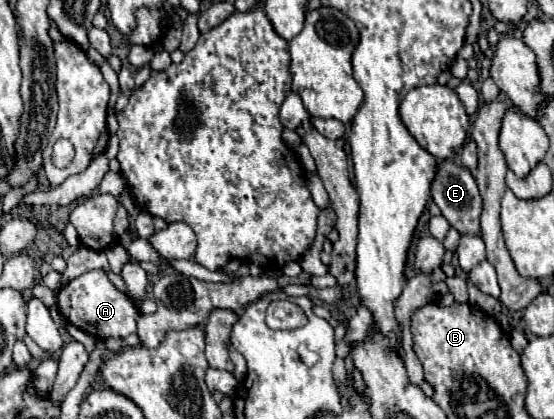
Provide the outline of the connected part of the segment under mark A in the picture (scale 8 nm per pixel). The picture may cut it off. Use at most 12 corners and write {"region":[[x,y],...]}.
{"region":[[103,271],[61,287],[57,307],[99,339],[135,333],[135,303]]}

